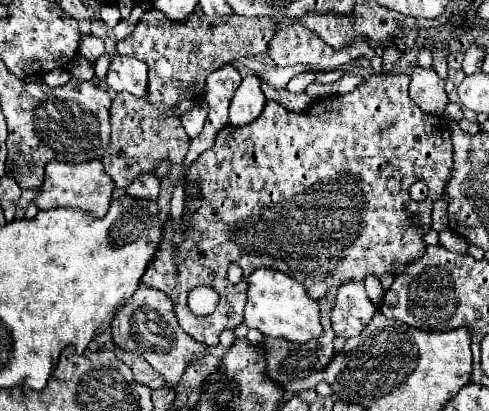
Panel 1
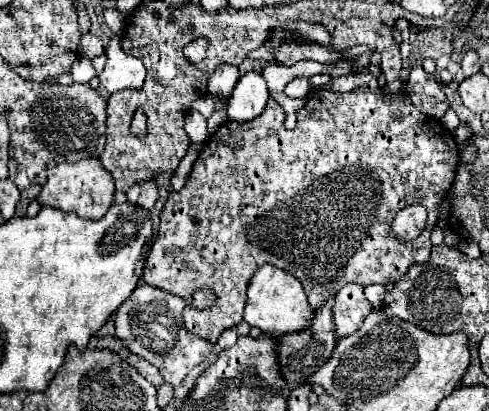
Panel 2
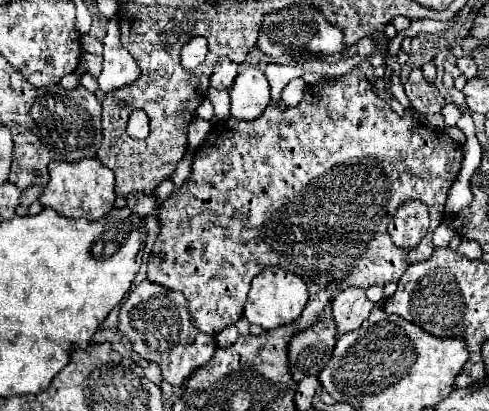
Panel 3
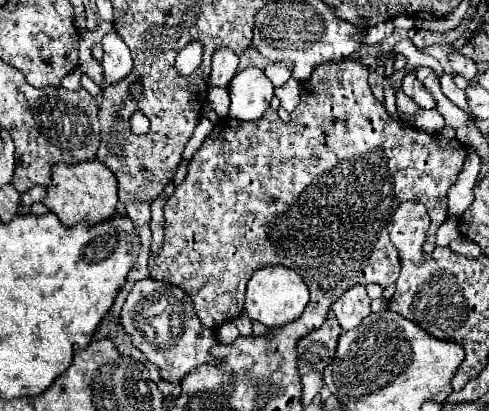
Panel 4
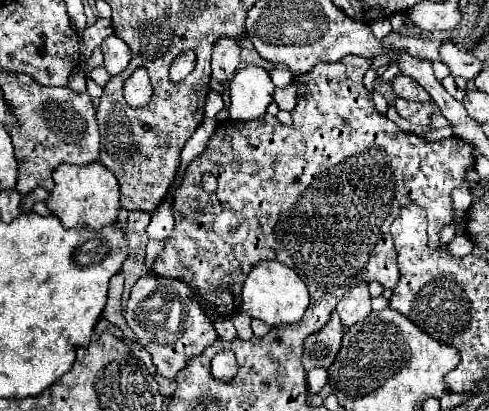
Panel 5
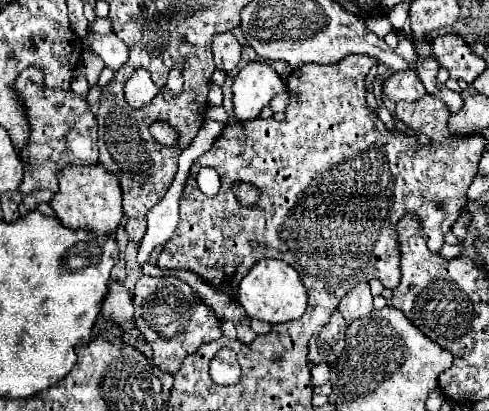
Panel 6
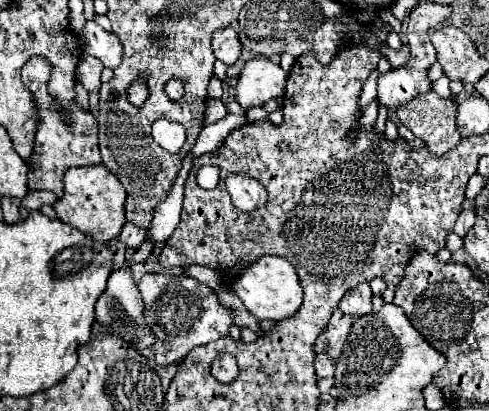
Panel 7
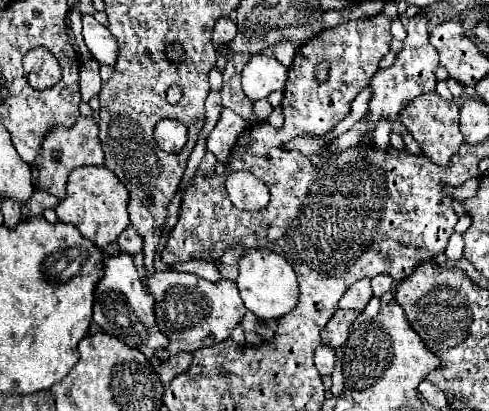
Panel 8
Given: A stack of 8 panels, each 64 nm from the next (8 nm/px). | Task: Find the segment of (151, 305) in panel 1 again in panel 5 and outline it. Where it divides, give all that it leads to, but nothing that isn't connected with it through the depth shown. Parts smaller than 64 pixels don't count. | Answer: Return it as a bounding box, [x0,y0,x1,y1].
[122,276,218,380]

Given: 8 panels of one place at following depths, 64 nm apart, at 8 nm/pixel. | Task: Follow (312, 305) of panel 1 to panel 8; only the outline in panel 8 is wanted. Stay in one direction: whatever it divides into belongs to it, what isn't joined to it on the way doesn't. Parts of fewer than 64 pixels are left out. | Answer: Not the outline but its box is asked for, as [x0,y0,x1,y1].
[236,248,300,320]

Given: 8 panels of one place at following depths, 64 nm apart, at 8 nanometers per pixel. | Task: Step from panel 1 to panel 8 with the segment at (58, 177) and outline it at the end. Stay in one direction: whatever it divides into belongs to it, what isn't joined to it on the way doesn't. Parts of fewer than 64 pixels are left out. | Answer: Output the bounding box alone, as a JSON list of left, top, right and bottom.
[54,166,128,248]

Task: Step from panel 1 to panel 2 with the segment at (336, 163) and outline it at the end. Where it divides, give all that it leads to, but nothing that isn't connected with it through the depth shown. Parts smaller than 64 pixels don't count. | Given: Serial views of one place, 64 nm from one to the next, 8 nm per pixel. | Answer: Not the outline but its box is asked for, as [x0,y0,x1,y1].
[144,82,458,344]

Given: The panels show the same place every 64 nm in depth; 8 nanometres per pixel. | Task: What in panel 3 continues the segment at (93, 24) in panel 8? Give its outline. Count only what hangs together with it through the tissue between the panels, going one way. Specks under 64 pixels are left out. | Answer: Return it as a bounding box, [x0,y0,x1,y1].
[98,16,140,92]

